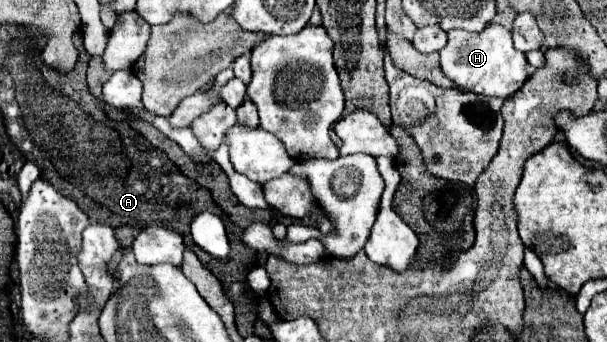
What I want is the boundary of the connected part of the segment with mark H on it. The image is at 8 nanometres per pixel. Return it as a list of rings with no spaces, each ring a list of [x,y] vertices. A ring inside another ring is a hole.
[[[488,24],[478,34],[466,30],[450,30],[448,44],[440,50],[440,66],[442,72],[458,88],[484,96],[508,98],[528,80],[526,56],[514,48],[512,32],[500,24]]]

